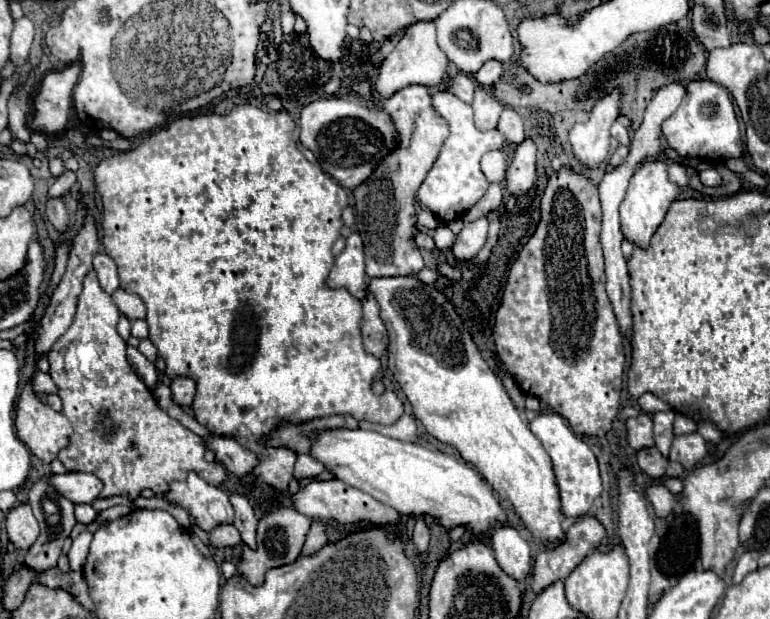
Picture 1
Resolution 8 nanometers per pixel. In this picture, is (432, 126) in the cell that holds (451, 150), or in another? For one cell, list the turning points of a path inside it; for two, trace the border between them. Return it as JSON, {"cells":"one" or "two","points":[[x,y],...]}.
{"cells":"two","points":[[418,205],[418,189],[424,182],[428,171],[434,165],[434,161],[438,158],[440,149],[449,135],[447,121],[433,106],[432,91]]}

